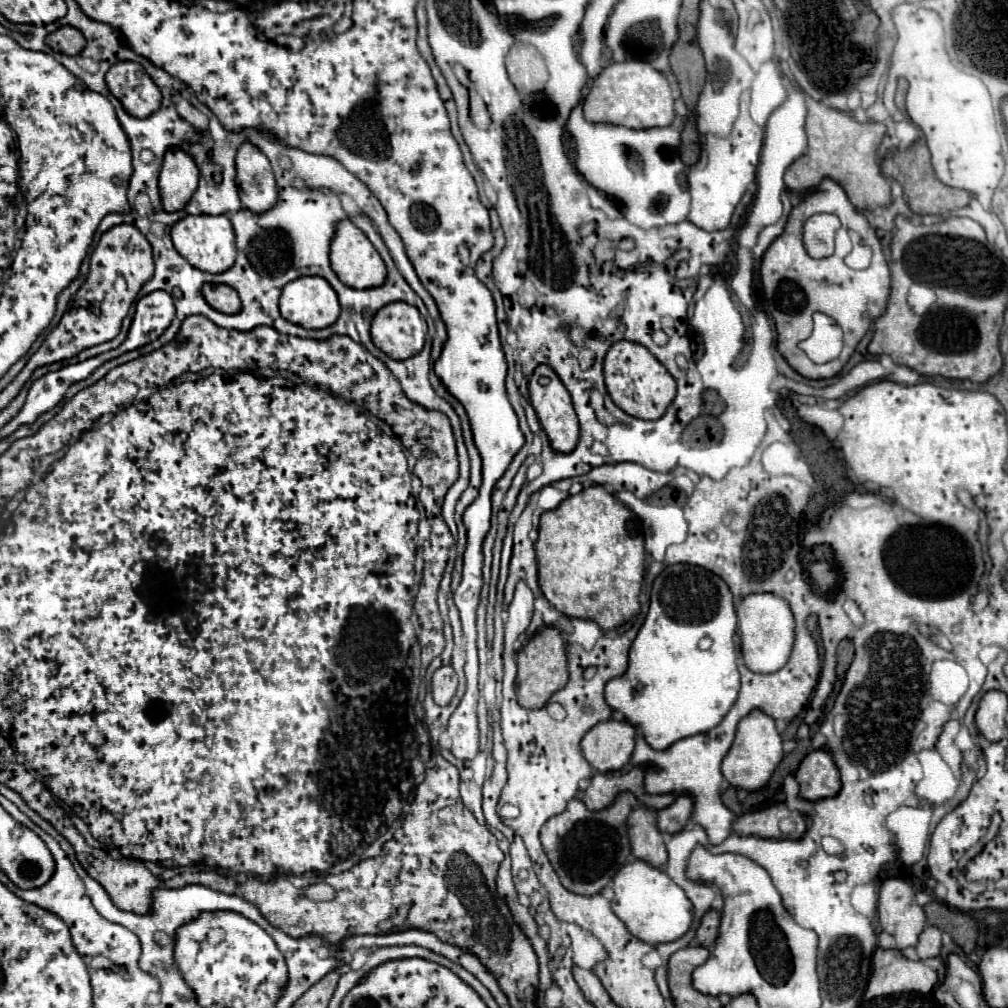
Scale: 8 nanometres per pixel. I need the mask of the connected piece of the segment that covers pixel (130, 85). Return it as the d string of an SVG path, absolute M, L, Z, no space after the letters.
M134 62L114 64L106 74L110 92L122 102L124 110L134 118L148 118L162 104L158 86L146 76L146 70Z

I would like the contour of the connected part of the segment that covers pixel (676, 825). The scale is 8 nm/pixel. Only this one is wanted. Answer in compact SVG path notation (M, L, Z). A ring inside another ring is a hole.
M688 794L676 796L674 804L656 812L660 832L668 832L668 834L680 832L684 828L684 824L690 820L692 810L694 810L694 798L692 796L688 796Z

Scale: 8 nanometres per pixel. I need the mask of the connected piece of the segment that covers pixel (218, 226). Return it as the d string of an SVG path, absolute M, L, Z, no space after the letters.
M186 216L184 220L172 226L172 240L174 248L198 270L220 274L226 272L236 260L236 242L234 242L234 228L228 216Z

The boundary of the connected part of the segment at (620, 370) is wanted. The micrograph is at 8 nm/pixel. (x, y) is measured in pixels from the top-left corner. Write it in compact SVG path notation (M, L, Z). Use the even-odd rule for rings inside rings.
M618 340L612 344L604 358L604 378L612 400L630 416L642 420L658 420L664 416L666 408L676 396L676 380L670 372L654 358L654 354L642 344Z

